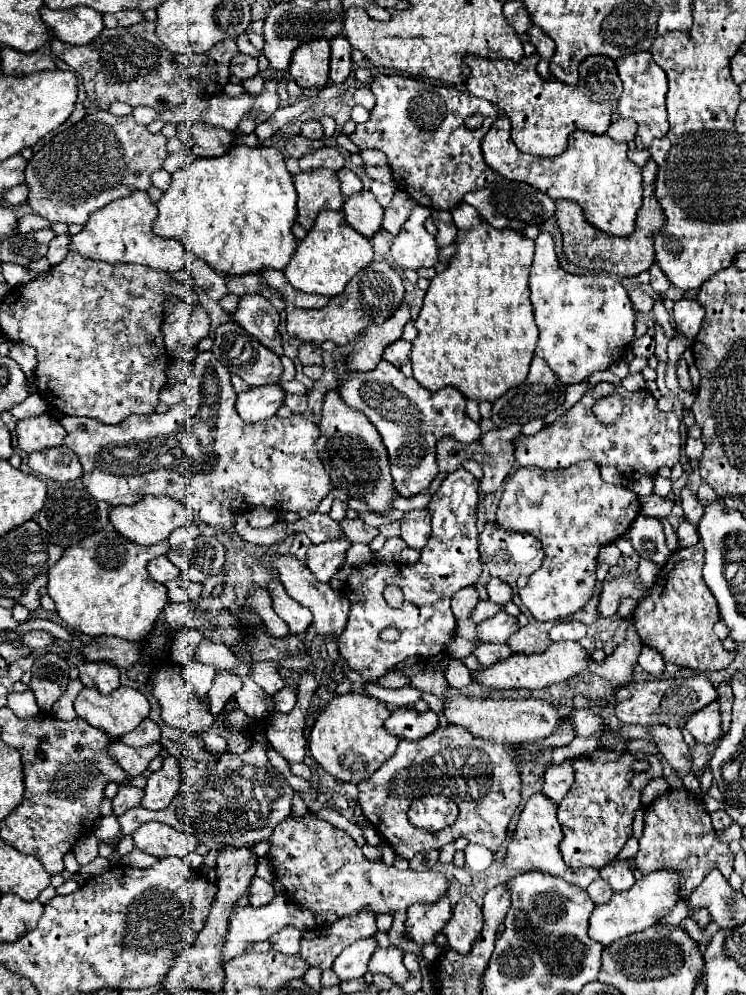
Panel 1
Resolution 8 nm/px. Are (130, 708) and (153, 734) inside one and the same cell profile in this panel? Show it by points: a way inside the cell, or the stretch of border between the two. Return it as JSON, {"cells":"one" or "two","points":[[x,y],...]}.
{"cells":"two","points":[[120,740],[122,736],[125,736],[125,733],[133,732],[133,729],[136,729],[141,724],[141,721],[144,721],[149,716]]}

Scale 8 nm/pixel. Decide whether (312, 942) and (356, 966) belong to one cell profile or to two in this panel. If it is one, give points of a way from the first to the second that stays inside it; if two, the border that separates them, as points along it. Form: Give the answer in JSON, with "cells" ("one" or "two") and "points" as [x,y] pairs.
{"cells":"two","points":[[332,969],[333,963],[343,952],[343,949],[352,945],[355,941],[363,940],[365,937],[372,937],[375,934]]}

